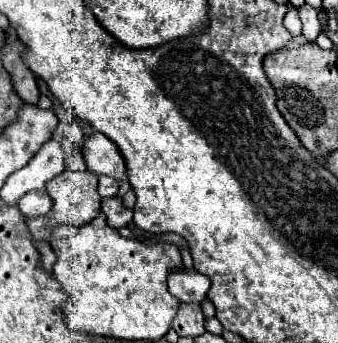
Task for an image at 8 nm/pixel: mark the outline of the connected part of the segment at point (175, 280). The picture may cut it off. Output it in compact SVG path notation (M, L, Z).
M180 269L168 275L168 289L180 303L202 303L210 289L210 279L194 269Z

